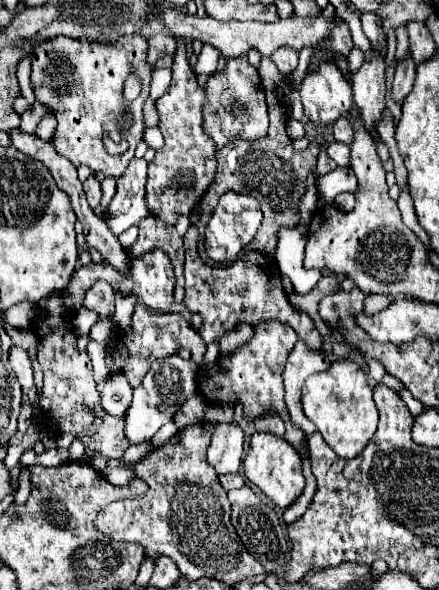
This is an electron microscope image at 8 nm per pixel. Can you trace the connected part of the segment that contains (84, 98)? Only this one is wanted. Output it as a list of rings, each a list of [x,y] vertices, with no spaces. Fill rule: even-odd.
[[[131,35],[131,51],[123,51],[123,45],[121,43],[99,43],[99,41],[91,41],[91,71],[81,71],[77,69],[77,65],[81,63],[81,55],[61,55],[61,43],[59,39],[51,39],[51,41],[45,41],[39,45],[37,51],[33,51],[33,71],[31,71],[31,87],[35,91],[35,97],[37,101],[49,105],[53,111],[55,111],[55,119],[59,121],[57,125],[57,131],[53,135],[53,145],[57,149],[57,153],[61,153],[63,157],[67,157],[75,167],[79,165],[89,165],[91,171],[101,171],[105,177],[119,177],[123,175],[123,171],[127,169],[129,161],[133,159],[133,151],[125,151],[123,155],[109,155],[105,151],[105,145],[103,145],[103,135],[109,131],[109,127],[117,121],[117,117],[129,113],[133,117],[133,125],[129,127],[127,131],[127,141],[129,145],[133,145],[133,149],[137,147],[137,143],[143,139],[143,101],[149,97],[149,81],[151,81],[151,67],[145,63],[145,51],[147,51],[147,39],[141,37],[141,35]],[[53,61],[65,61],[67,65],[65,67],[53,67],[53,65],[47,65],[47,63],[53,63]],[[129,75],[135,75],[141,79],[141,95],[133,101],[133,103],[125,103],[123,99],[123,83],[127,81]]]

